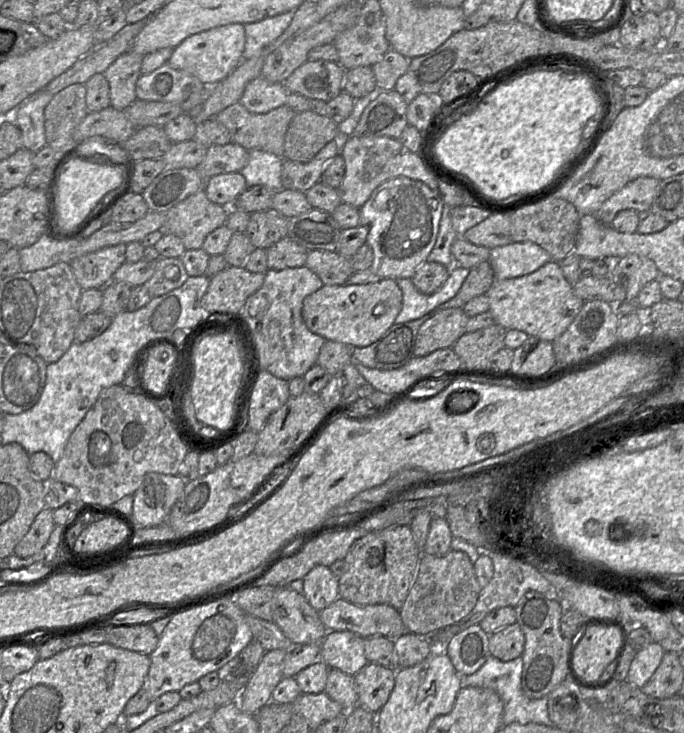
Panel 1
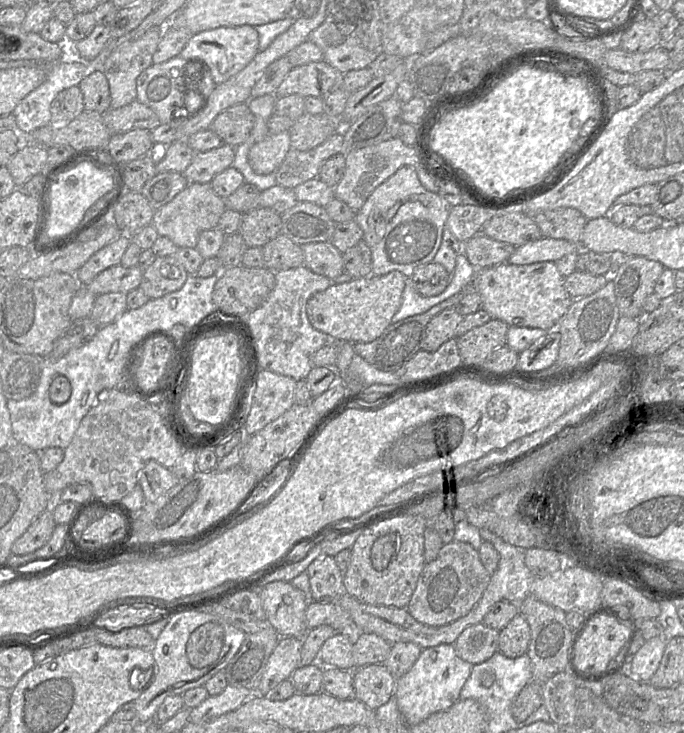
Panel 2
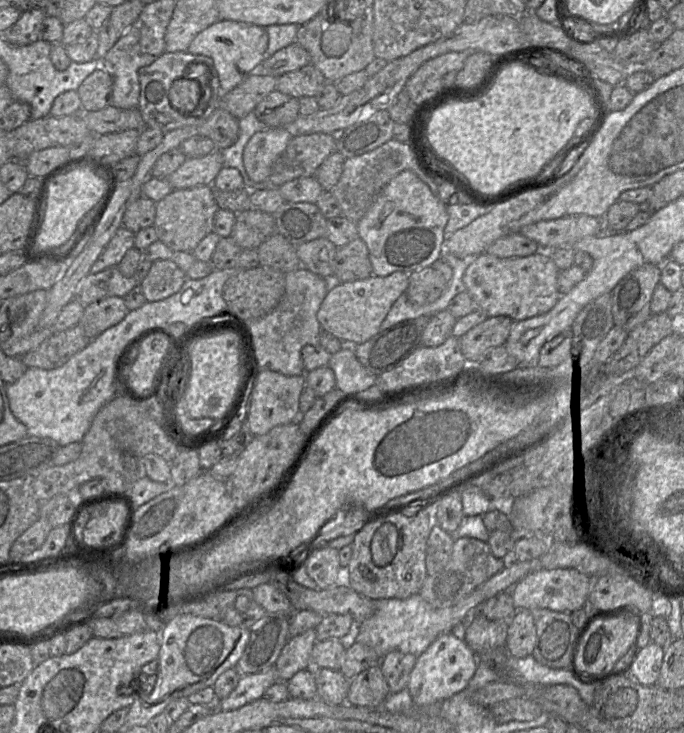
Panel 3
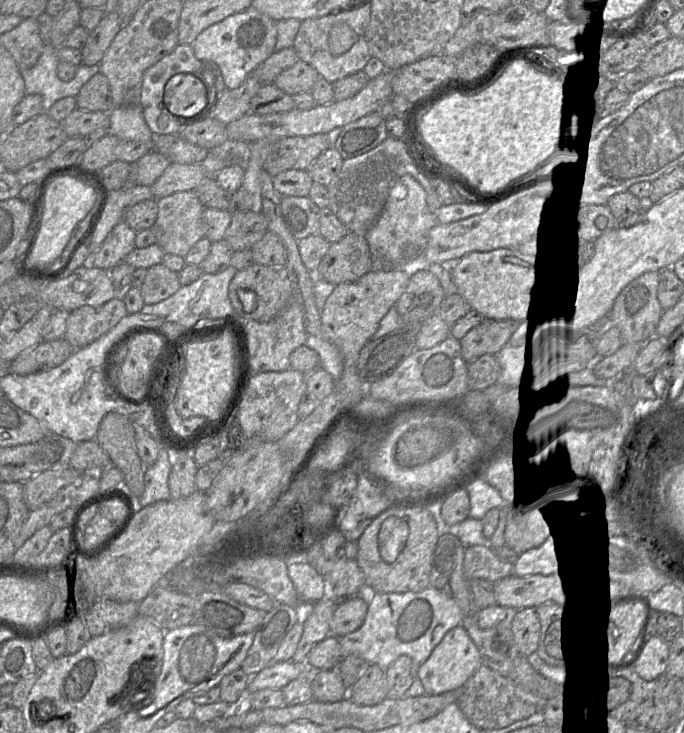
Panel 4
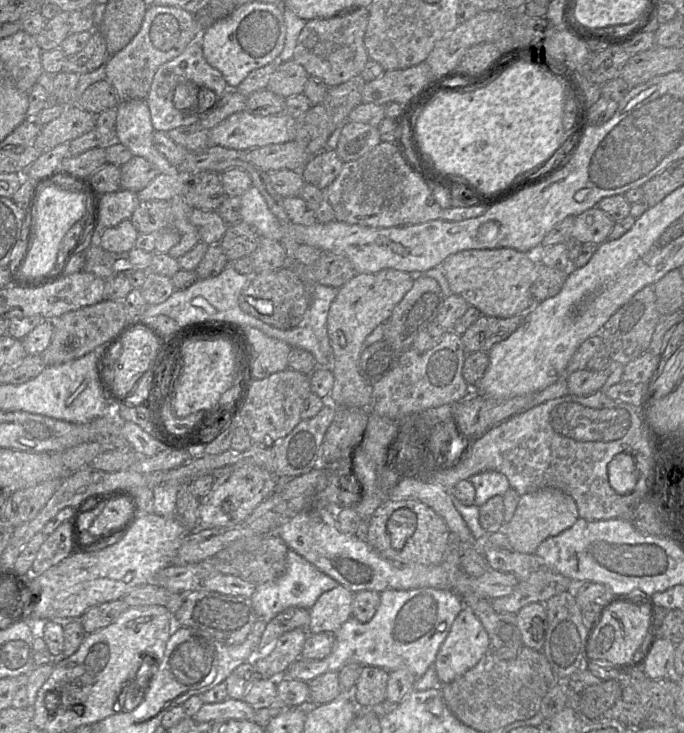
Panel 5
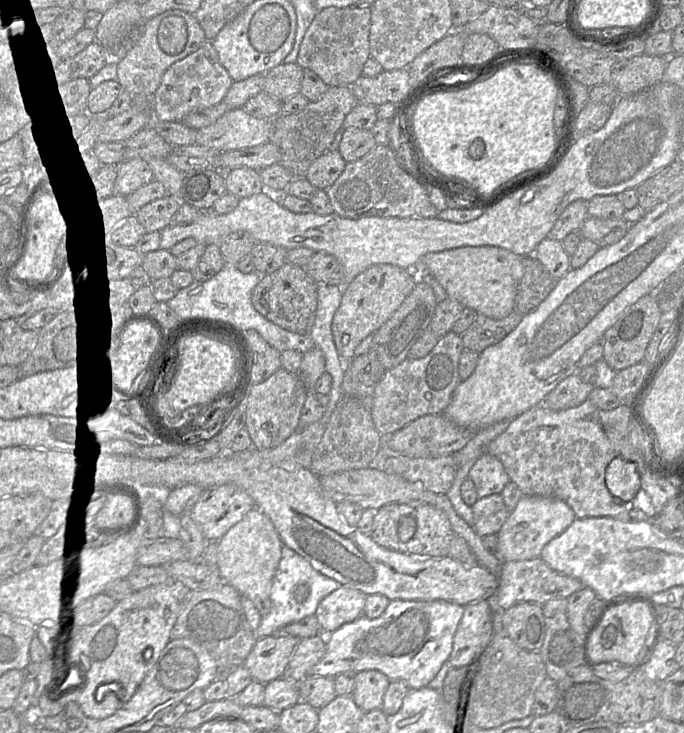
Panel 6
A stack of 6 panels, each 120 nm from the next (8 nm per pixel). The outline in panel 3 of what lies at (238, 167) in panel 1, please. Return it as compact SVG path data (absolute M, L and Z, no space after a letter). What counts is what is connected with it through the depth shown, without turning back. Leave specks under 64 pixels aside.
M221 150L202 157L187 157L186 161L168 178L173 190L196 186L212 186L224 167Z

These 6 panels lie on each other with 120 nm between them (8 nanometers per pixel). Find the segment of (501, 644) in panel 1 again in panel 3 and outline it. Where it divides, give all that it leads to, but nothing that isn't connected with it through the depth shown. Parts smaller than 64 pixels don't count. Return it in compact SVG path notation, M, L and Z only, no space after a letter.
M517 609L510 619L505 640L505 649L511 657L526 657L532 654L536 641L536 628L529 609Z

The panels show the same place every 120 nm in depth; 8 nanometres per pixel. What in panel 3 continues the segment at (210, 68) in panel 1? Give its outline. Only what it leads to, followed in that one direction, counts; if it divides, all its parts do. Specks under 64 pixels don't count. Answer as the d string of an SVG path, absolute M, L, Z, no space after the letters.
M219 20L201 31L187 51L204 58L201 63L216 71L222 92L228 93L250 74L259 70L267 58L268 40L268 33L264 27L232 20Z

